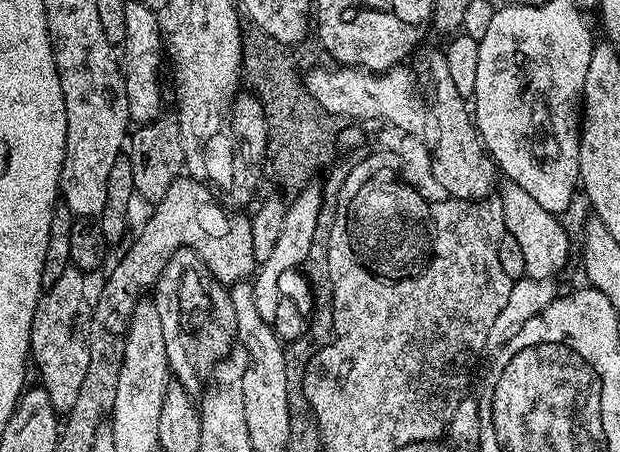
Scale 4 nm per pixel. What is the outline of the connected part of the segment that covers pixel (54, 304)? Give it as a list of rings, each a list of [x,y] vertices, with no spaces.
[[[69,264],[66,272],[62,272],[62,276],[58,276],[58,280],[41,293],[30,332],[30,358],[33,363],[36,361],[36,370],[40,373],[39,385],[50,396],[50,404],[60,416],[67,416],[70,408],[74,408],[90,364],[88,333],[92,302],[84,287],[84,278],[85,271]]]

